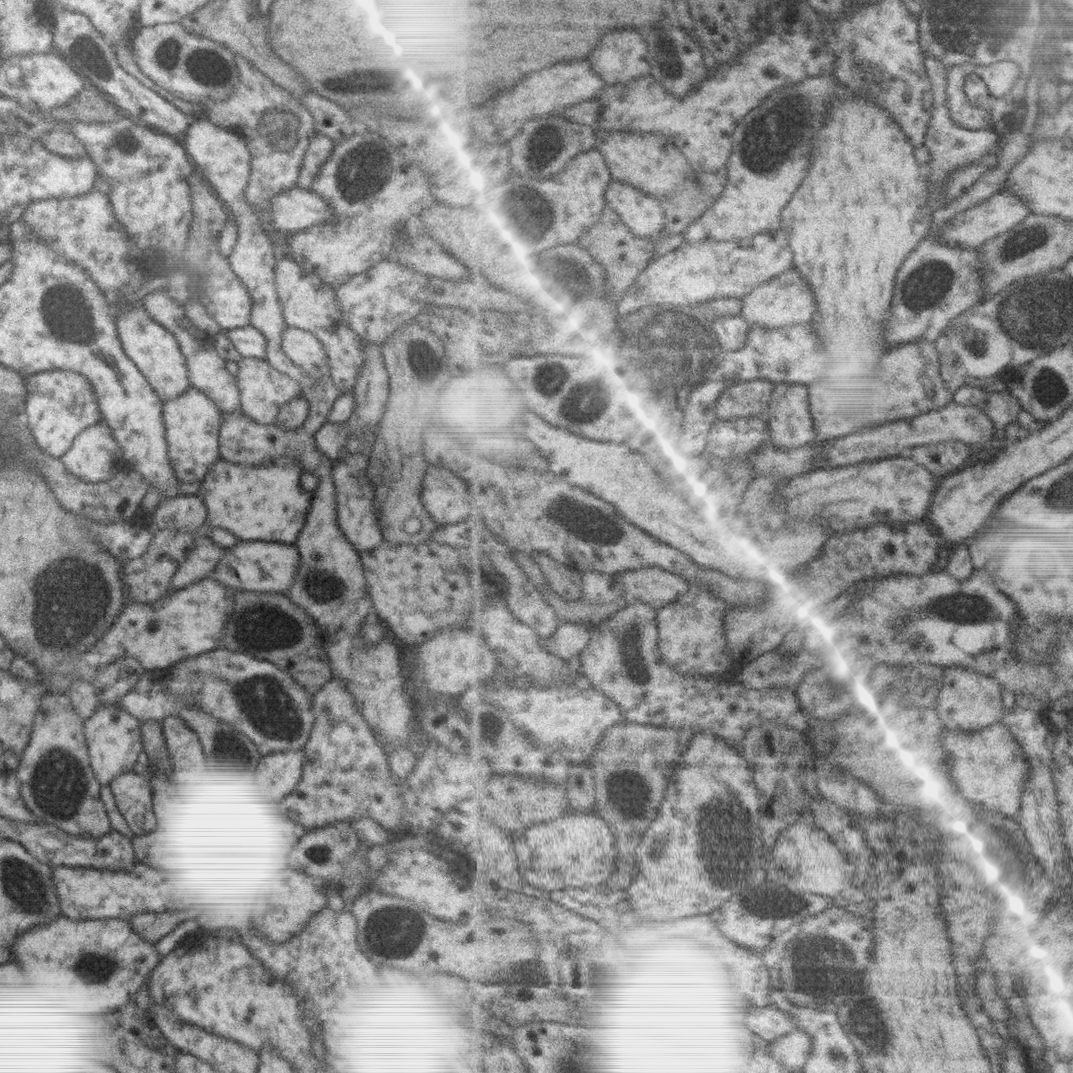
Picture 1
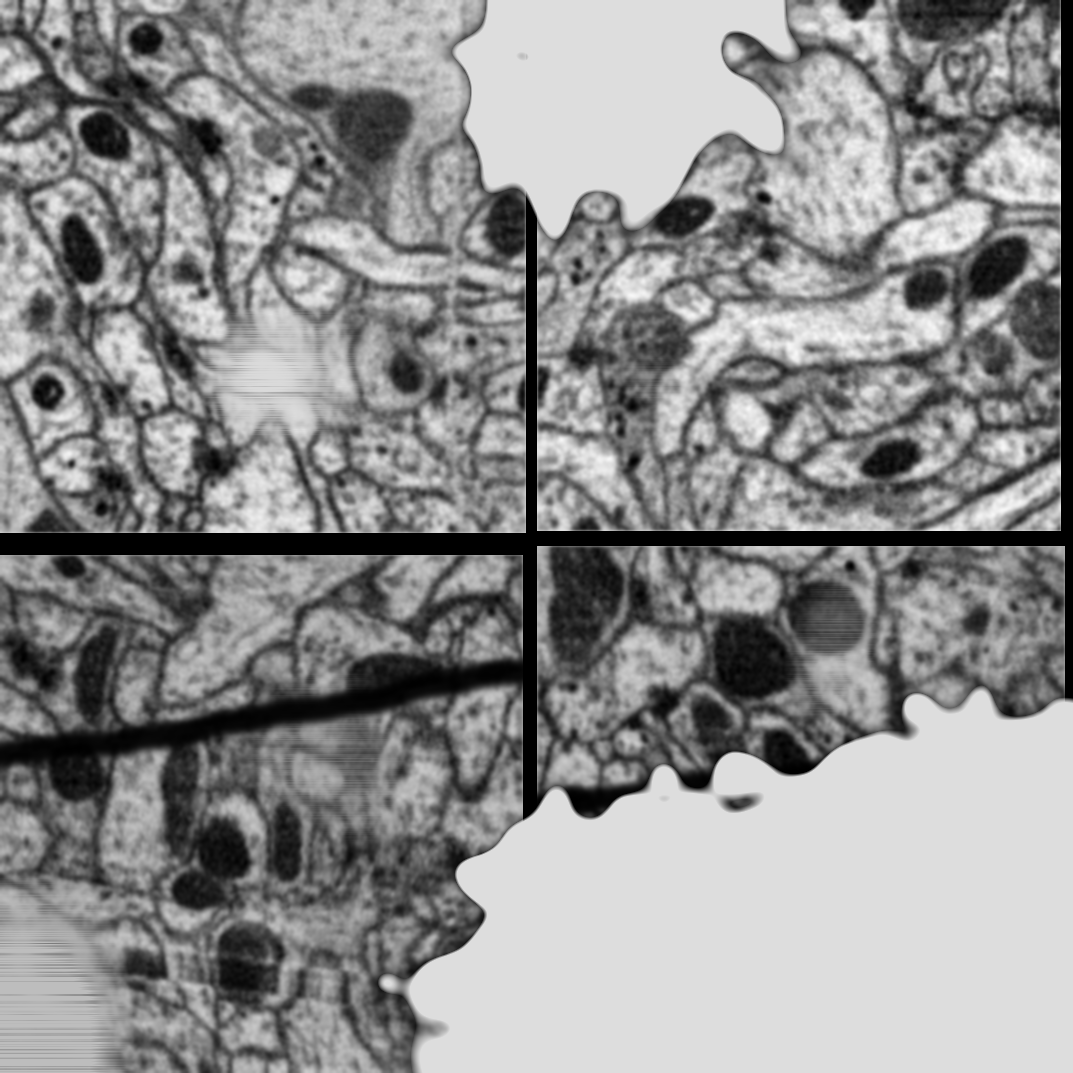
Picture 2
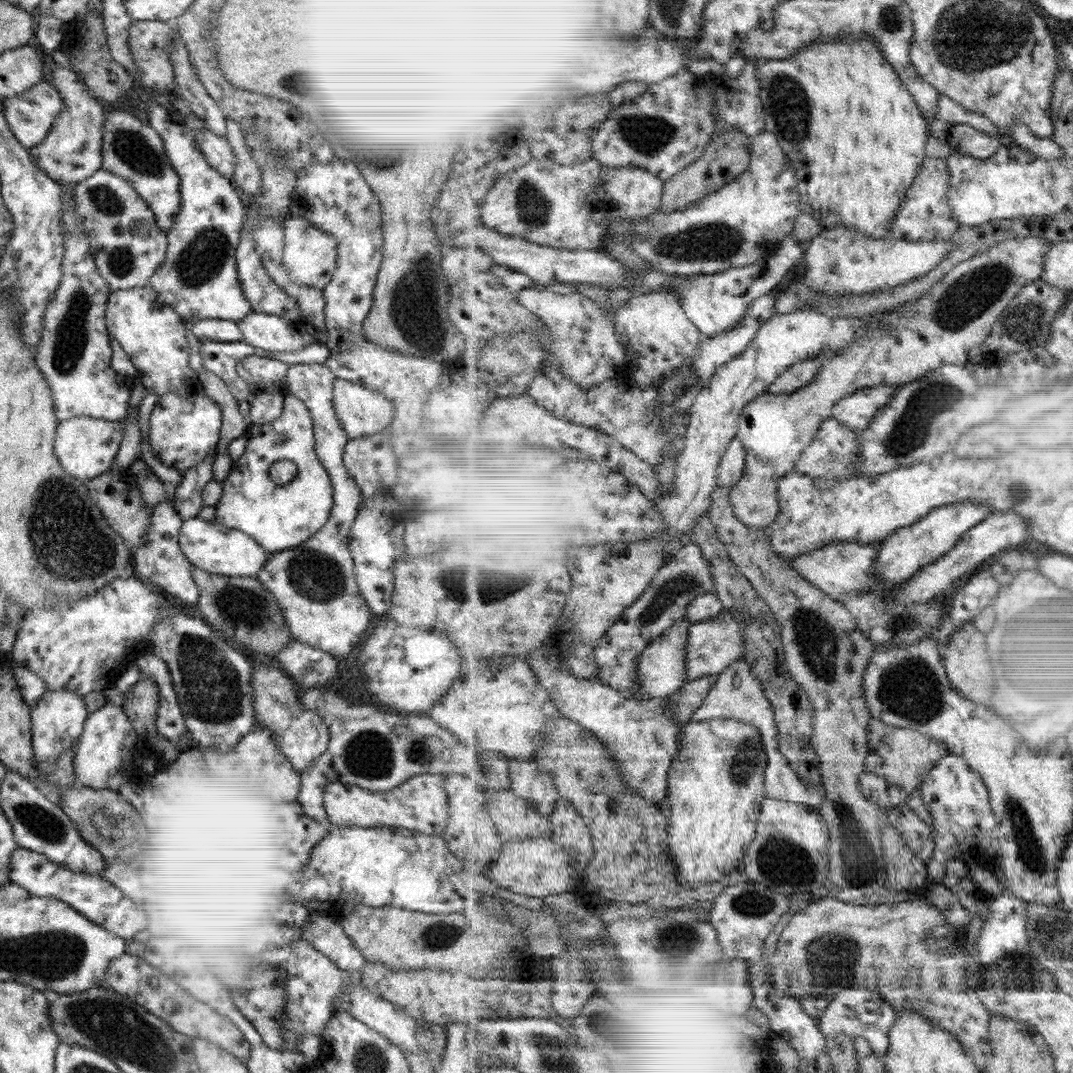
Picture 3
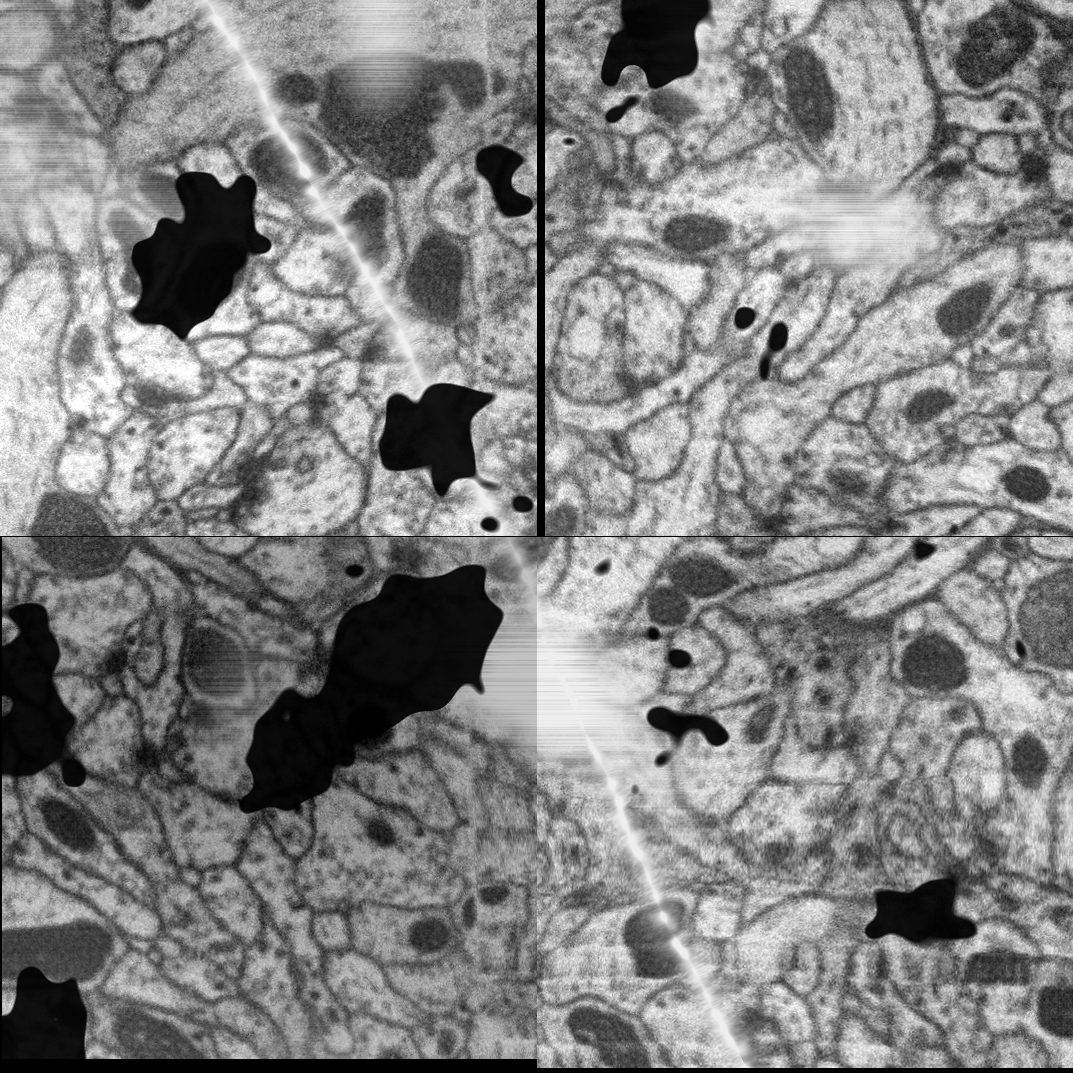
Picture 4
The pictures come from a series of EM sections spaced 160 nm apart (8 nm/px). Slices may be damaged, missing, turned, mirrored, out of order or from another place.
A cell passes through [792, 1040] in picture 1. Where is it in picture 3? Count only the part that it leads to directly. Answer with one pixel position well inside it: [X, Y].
[864, 1014]

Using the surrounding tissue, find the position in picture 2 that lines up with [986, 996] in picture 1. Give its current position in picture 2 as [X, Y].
[381, 1004]

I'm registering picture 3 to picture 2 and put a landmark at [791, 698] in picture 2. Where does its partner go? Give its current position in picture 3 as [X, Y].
[286, 646]

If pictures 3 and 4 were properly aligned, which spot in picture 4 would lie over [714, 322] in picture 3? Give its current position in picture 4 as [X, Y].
[710, 313]

